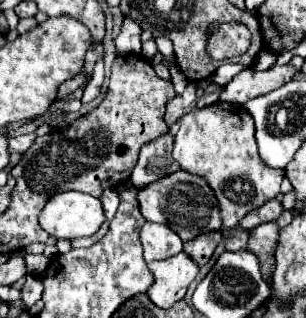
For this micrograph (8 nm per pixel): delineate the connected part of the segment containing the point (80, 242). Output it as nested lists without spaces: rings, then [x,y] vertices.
[[[106,220],[101,226],[101,228],[98,230],[98,232],[95,233],[94,235],[72,240],[72,247],[73,248],[89,247],[95,244],[95,242],[98,242],[107,233],[107,230],[109,229],[109,224],[110,222],[107,222]]]

